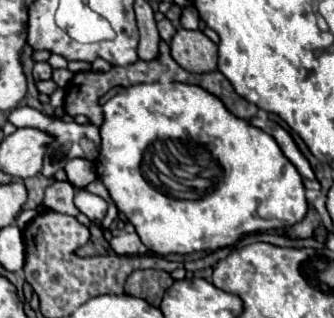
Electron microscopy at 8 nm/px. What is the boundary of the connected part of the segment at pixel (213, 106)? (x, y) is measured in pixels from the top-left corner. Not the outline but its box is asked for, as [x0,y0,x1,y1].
[96,83,308,255]

